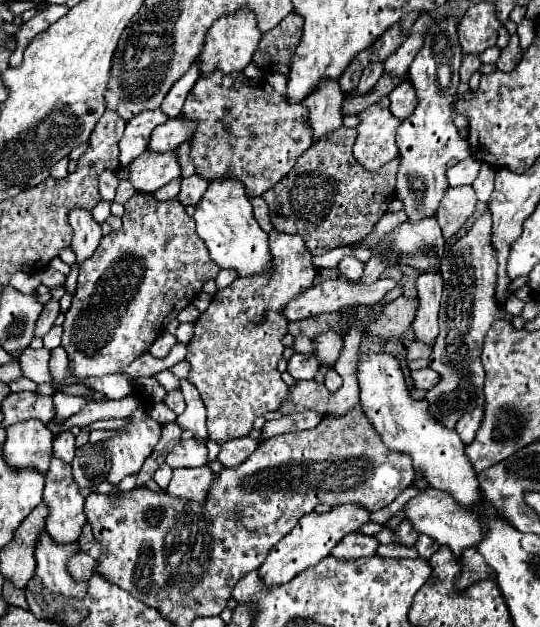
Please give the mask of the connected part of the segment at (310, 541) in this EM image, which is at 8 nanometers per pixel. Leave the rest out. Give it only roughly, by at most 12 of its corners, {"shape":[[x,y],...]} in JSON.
{"shape":[[355,503],[307,513],[269,551],[259,579],[291,581],[369,523]]}

